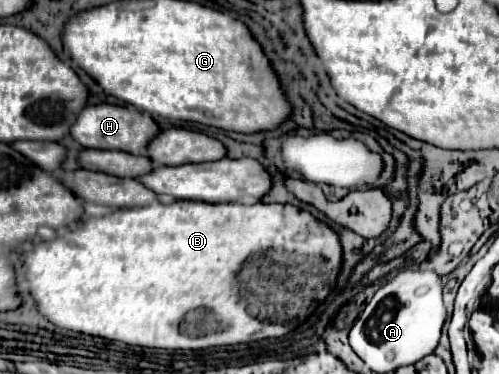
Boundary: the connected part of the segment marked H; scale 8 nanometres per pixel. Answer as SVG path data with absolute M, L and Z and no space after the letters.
M98 104L86 106L76 122L70 128L70 136L84 148L102 148L102 150L126 150L130 154L144 154L144 146L154 138L158 132L156 122L148 116L138 112L132 106L112 106L112 104Z

